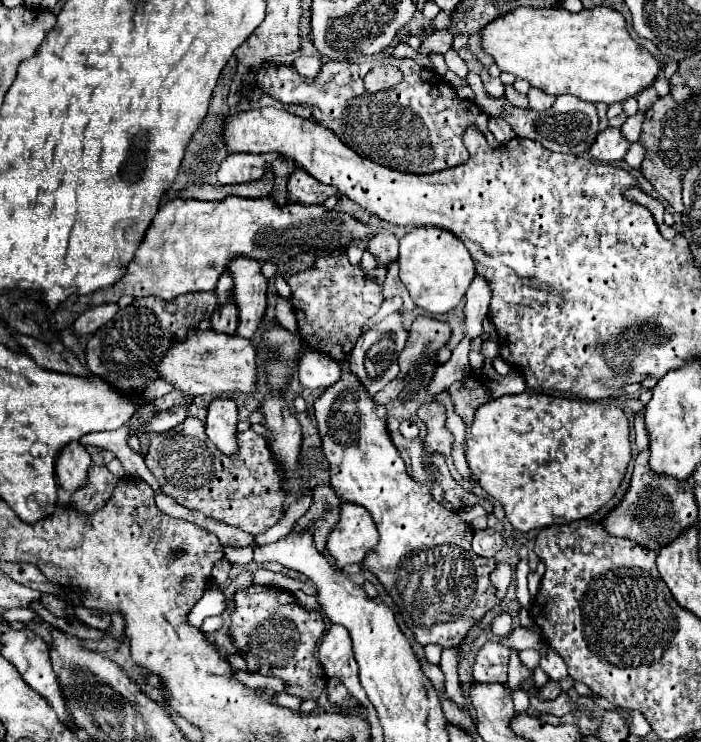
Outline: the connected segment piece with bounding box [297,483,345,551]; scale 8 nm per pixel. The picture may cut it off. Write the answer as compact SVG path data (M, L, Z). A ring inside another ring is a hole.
M319 483L313 489L313 503L309 507L309 511L297 521L299 529L309 529L313 527L315 531L315 545L325 551L325 541L327 535L331 533L331 529L335 527L335 523L341 517L341 505L345 501L333 491L331 485Z

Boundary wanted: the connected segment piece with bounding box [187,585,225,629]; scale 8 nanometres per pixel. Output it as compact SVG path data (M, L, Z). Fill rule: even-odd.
M213 585L213 587L207 589L205 595L193 605L193 609L191 609L189 615L187 615L187 623L199 629L205 617L221 615L223 609L225 609L225 597L223 597L223 593L217 589L217 585Z

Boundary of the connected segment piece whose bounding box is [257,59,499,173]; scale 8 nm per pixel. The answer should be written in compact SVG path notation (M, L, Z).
M393 59L393 65L403 71L403 81L391 89L377 91L377 93L369 93L363 87L363 77L367 75L365 63L359 65L359 63L349 63L349 61L325 61L321 65L321 71L315 77L301 75L293 65L265 63L265 65L261 65L257 79L259 79L261 91L279 99L281 103L309 107L315 121L321 123L323 127L331 129L349 149L353 149L355 153L359 153L361 157L365 157L373 163L385 165L389 169L397 169L397 171L405 171L405 173L435 173L435 171L465 163L469 153L463 145L463 133L471 125L475 125L485 135L487 143L493 149L499 145L499 141L487 129L489 117L485 117L481 113L481 109L477 109L477 105L475 105L475 113L473 113L473 101L461 99L455 93L455 89L447 81L443 81L443 77L439 73L417 65L413 59Z

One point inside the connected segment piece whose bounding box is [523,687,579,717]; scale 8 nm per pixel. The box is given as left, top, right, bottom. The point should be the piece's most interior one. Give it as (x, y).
(563, 704)

